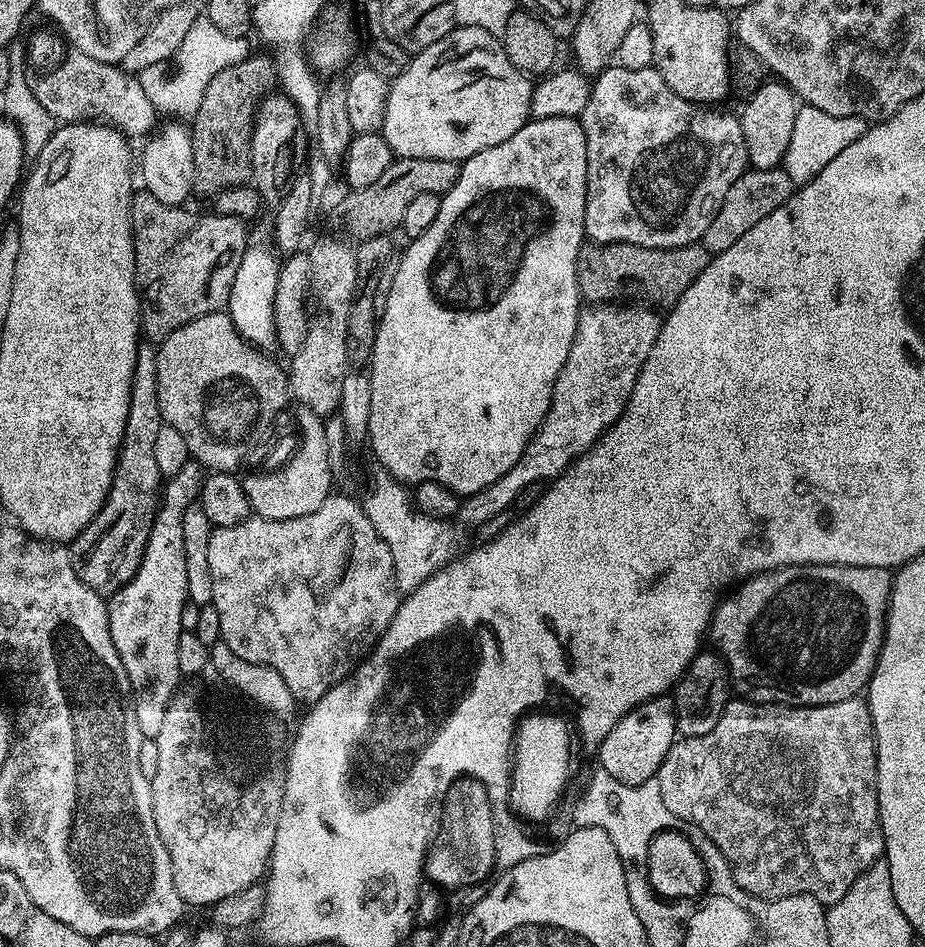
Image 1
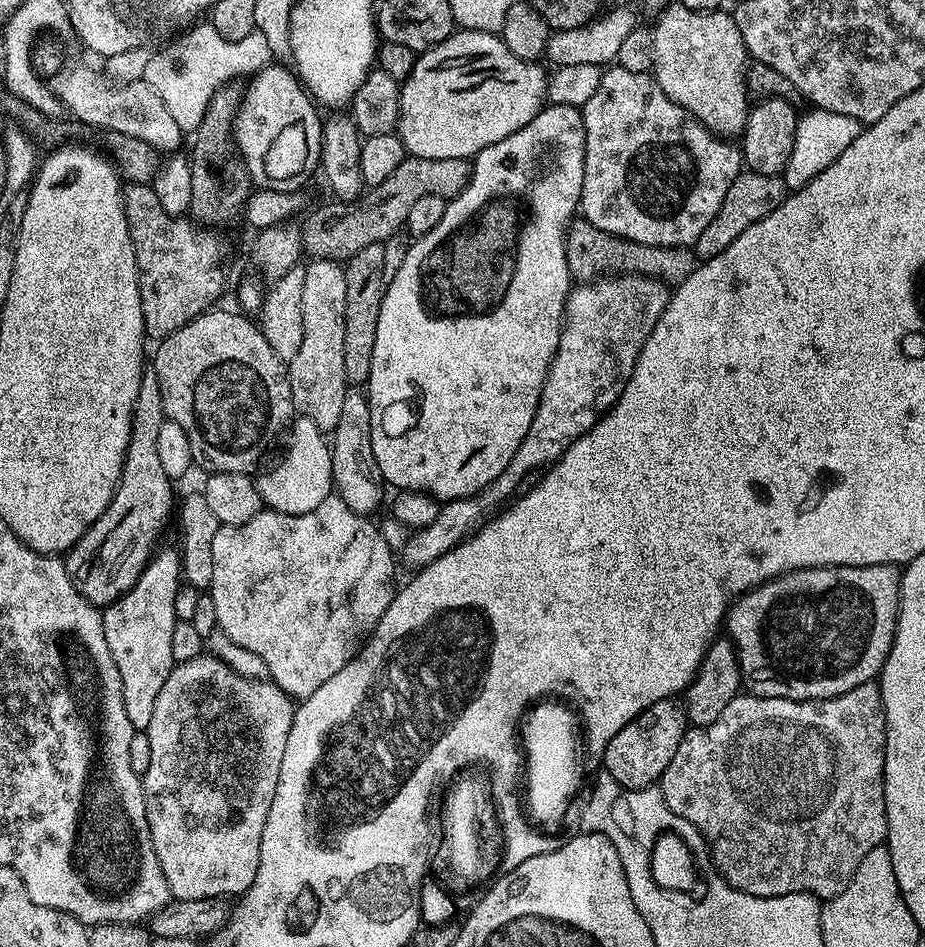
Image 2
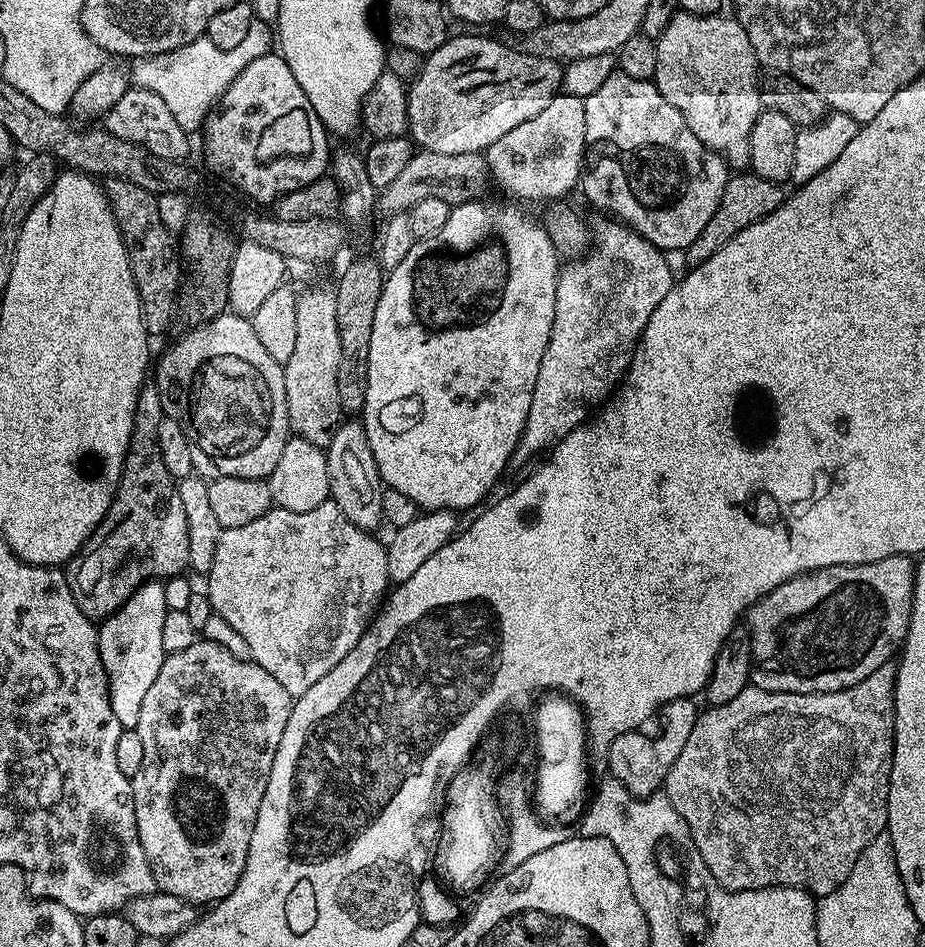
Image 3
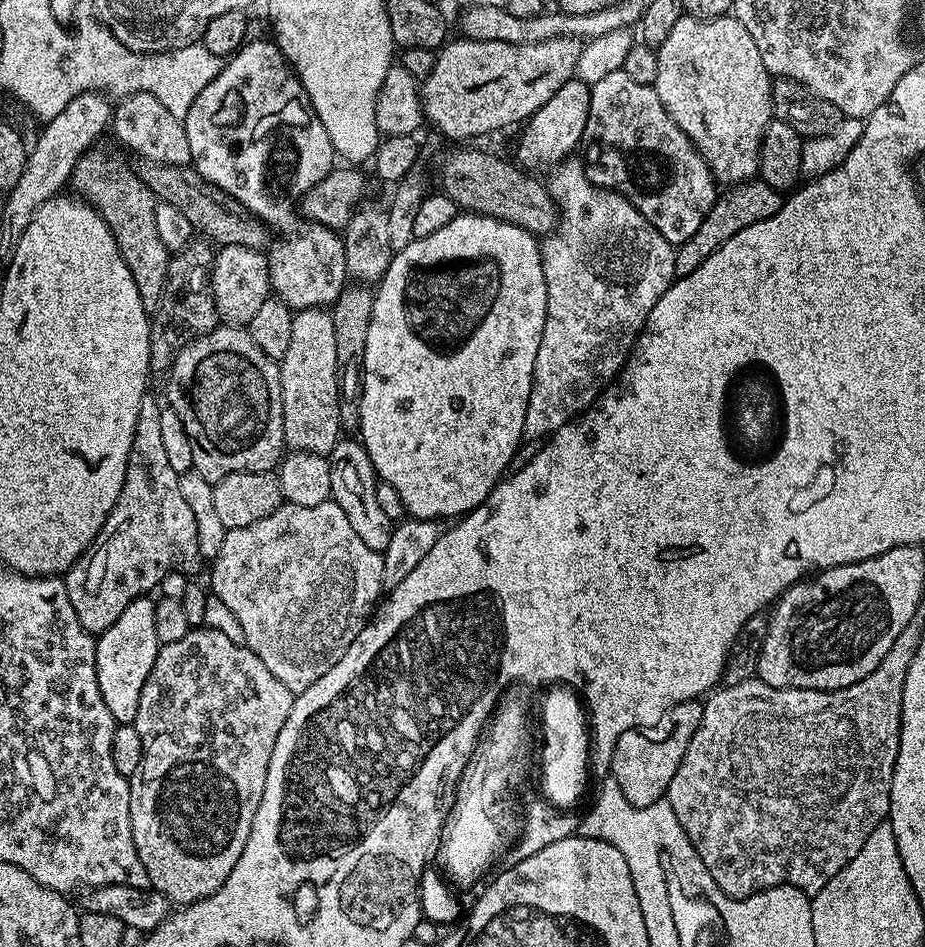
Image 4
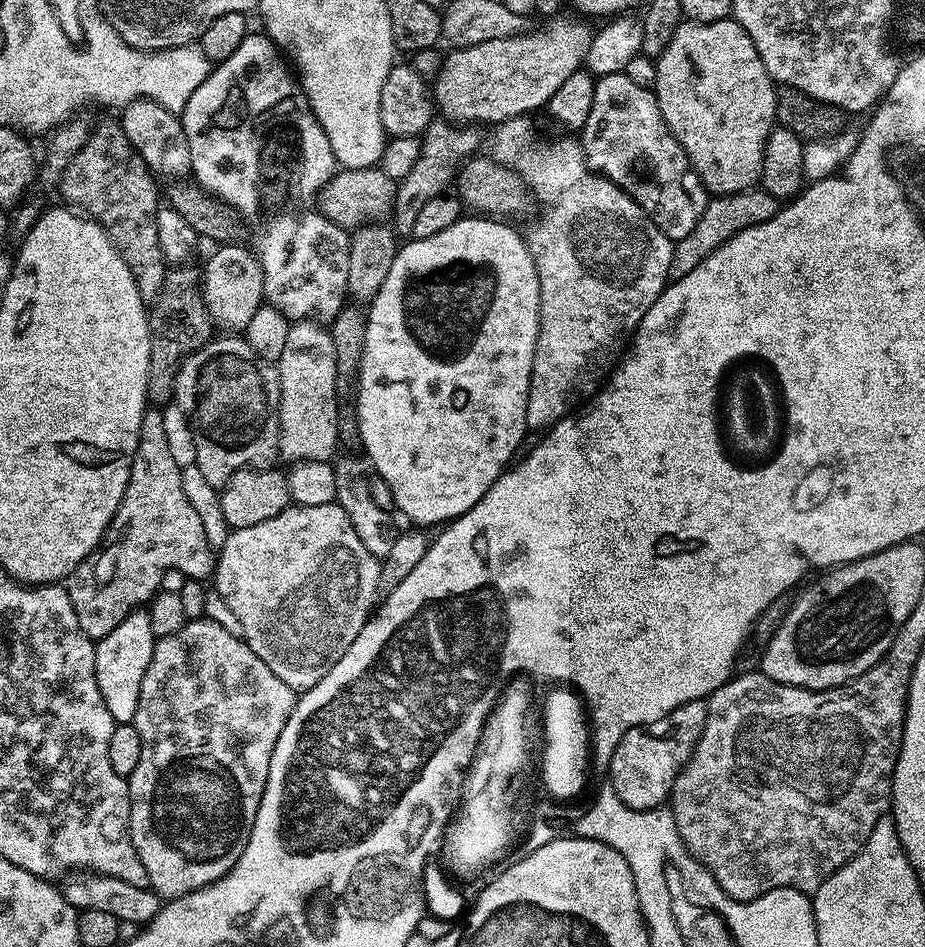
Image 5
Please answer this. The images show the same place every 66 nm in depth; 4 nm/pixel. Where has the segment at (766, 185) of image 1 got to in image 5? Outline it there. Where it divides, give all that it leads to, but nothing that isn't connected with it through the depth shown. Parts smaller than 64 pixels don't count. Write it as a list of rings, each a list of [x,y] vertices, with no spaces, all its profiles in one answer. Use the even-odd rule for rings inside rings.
[[[760,186],[748,188],[745,192],[735,192],[729,196],[713,195],[708,201],[706,210],[702,210],[702,218],[698,218],[694,230],[690,230],[690,234],[686,234],[686,238],[673,243],[670,270],[668,271],[669,281],[686,278],[686,274],[690,274],[690,270],[694,270],[694,266],[706,262],[706,258],[710,258],[710,254],[714,254],[714,250],[718,250],[718,246],[730,242],[730,238],[734,238],[734,234],[738,234],[742,230],[750,230],[750,226],[762,226],[762,222],[770,222],[770,218],[774,218],[781,207],[781,201],[774,199]]]

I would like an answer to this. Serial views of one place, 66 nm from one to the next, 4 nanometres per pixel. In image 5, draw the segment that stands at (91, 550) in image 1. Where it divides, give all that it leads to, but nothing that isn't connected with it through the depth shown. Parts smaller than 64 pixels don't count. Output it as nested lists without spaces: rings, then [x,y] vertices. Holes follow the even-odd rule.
[[[145,411],[140,427],[140,441],[130,466],[128,485],[110,526],[104,531],[103,543],[68,575],[66,581],[74,614],[78,614],[78,626],[82,626],[92,641],[99,642],[103,636],[110,634],[110,630],[114,630],[114,626],[118,626],[118,622],[122,622],[122,618],[147,605],[160,591],[162,574],[166,570],[182,570],[185,578],[204,582],[207,576],[209,579],[216,571],[216,557],[217,553],[210,542],[206,542],[206,530],[202,530],[202,522],[194,506],[190,506],[186,494],[182,494],[182,474],[178,462],[174,462],[170,454],[170,445],[166,443],[162,411]]]

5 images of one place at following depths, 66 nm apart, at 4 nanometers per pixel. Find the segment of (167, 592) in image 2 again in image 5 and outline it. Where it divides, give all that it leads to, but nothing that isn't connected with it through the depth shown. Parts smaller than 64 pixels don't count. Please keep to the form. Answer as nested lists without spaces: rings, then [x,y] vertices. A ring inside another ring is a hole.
[[[137,610],[130,613],[110,634],[106,634],[96,644],[96,677],[102,702],[110,710],[116,724],[130,724],[136,719],[138,710],[138,690],[142,690],[142,674],[154,652],[158,637],[150,630],[150,618],[147,611]]]

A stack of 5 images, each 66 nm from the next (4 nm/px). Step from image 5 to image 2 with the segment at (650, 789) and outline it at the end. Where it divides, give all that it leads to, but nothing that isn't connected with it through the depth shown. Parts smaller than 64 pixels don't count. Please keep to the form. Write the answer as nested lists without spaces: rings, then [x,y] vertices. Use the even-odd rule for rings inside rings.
[[[679,699],[654,702],[654,706],[638,714],[638,718],[622,726],[622,730],[618,730],[614,738],[610,738],[602,757],[603,771],[613,776],[626,790],[653,787],[666,766],[670,766],[670,758],[674,758],[674,750],[678,750],[689,727],[688,715],[684,713],[683,703]]]

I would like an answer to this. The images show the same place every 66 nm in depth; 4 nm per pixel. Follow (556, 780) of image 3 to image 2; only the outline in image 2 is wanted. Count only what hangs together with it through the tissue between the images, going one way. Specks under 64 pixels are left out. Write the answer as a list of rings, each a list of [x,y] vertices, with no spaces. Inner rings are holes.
[[[540,702],[523,717],[522,732],[523,728],[524,756],[528,759],[526,816],[533,825],[541,829],[556,830],[552,828],[558,827],[563,822],[564,815],[568,812],[568,803],[571,802],[572,795],[580,784],[580,764],[576,761],[578,720],[573,709],[563,703]]]

